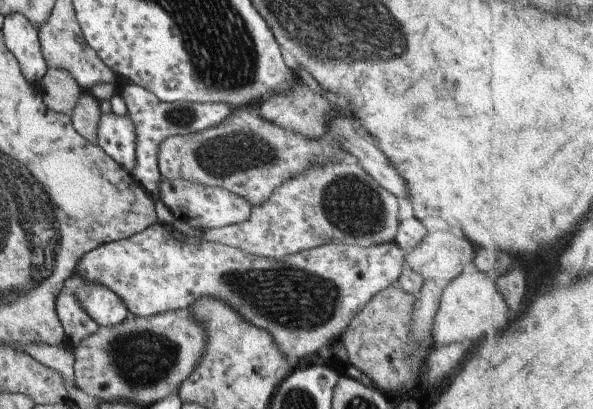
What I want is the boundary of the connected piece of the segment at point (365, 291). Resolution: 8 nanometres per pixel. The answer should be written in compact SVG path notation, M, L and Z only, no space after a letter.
M156 223L127 239L102 244L80 258L78 270L88 284L104 284L112 290L136 317L149 317L168 310L191 308L200 298L216 298L234 308L246 322L268 330L274 344L284 352L293 368L300 360L316 354L324 346L333 346L341 338L350 320L370 302L370 299L393 283L398 283L405 266L406 252L394 243L377 244L370 248L352 246L340 241L286 256L284 260L257 257L240 249L188 238L171 224Z

